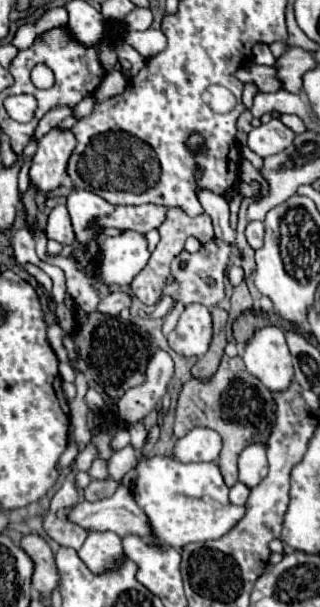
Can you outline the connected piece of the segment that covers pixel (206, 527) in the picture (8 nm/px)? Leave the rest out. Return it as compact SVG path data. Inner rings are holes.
M158 455L142 459L138 463L138 481L132 487L132 495L150 519L154 543L170 547L218 539L246 513L246 507L230 505L228 487L216 463L180 463Z

